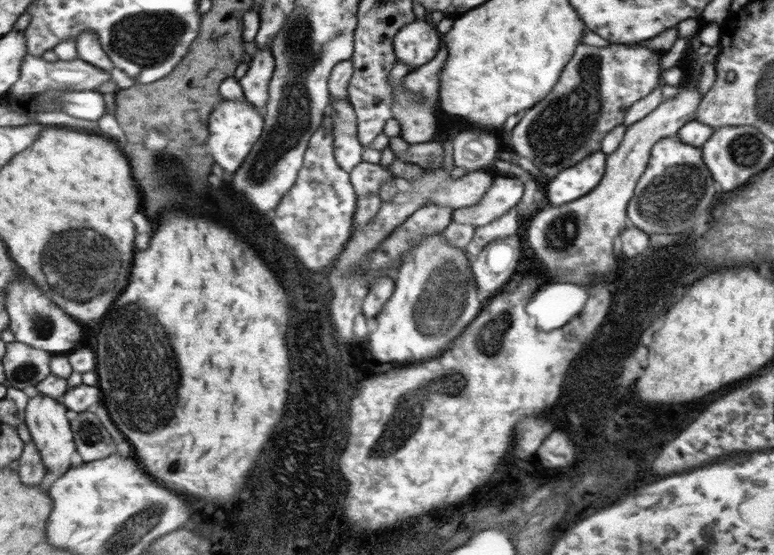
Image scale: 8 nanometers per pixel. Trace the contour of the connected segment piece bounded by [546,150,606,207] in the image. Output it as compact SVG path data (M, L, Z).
M600 150L562 170L562 174L558 174L546 188L550 206L566 205L592 193L604 177L605 162L606 155Z

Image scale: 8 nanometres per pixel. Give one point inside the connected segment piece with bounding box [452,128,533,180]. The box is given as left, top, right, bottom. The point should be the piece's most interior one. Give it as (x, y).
(478, 150)

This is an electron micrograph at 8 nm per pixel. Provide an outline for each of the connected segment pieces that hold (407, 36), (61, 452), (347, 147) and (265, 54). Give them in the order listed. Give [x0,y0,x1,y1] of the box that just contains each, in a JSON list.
[[392,19,440,72],[27,391,79,475],[330,98,362,173],[240,45,277,115]]

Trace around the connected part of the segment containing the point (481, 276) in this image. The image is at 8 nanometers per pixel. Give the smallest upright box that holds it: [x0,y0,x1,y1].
[471,233,520,302]

